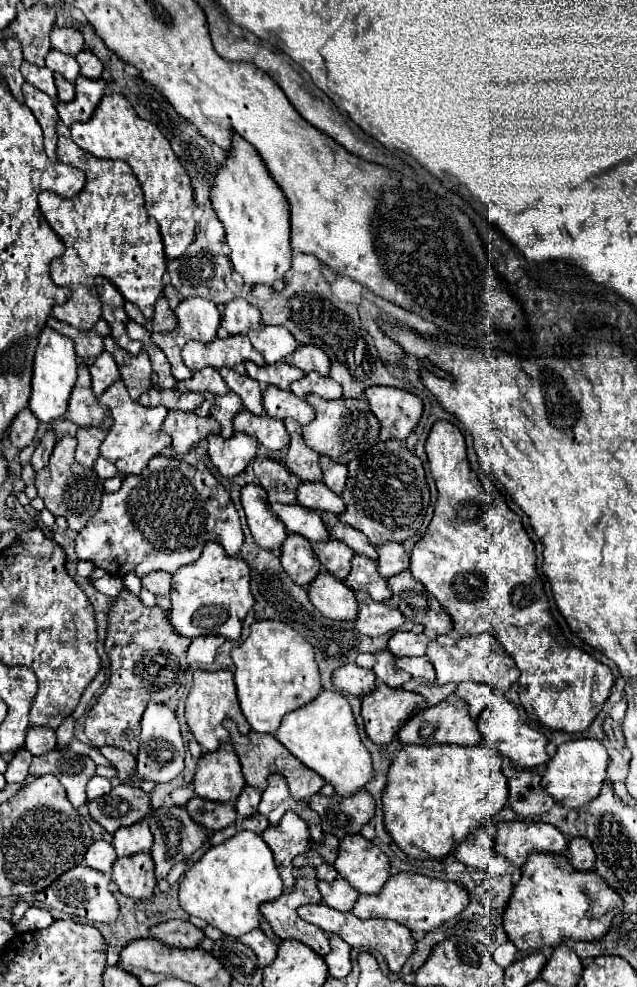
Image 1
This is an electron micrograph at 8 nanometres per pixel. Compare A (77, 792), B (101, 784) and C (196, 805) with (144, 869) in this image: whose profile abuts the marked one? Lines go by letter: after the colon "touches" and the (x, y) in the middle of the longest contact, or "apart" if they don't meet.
A: apart
B: apart
C: apart

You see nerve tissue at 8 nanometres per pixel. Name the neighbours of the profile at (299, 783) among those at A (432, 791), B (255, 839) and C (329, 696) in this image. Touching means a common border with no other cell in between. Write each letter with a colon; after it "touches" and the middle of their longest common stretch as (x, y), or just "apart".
A: apart
B: apart
C: touches (299, 759)

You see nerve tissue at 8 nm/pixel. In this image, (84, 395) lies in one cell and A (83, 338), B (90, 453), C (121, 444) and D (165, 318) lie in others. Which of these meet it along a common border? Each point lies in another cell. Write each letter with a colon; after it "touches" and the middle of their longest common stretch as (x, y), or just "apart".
A: touches (83, 360)
B: touches (92, 426)
C: touches (103, 407)
D: apart

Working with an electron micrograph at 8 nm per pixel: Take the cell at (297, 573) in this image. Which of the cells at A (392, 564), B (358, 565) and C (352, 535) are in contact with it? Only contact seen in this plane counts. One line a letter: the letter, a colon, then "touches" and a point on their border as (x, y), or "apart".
A: apart
B: apart
C: apart

